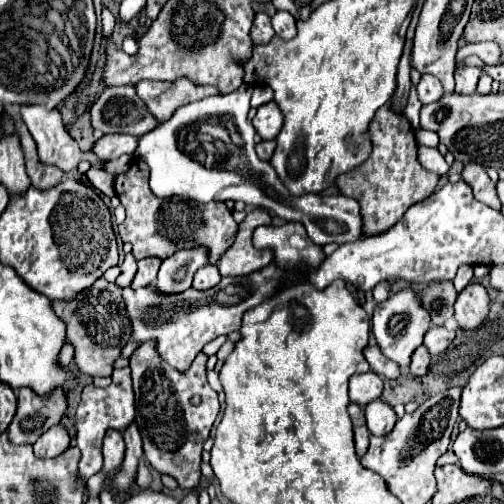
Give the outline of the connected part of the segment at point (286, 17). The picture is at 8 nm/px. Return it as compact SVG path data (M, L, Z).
M276 12L272 16L272 28L284 40L290 40L296 36L296 20L290 12Z

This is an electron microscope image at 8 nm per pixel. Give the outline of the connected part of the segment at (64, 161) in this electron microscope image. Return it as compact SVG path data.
M22 104L20 114L38 146L42 162L54 164L64 172L74 170L84 160L103 168L104 163L93 152L82 152L78 148L76 140L66 132L58 108Z

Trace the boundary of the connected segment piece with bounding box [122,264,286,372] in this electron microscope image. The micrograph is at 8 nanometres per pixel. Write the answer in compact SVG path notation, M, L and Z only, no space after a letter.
M268 264L252 274L246 276L234 276L234 278L222 278L220 284L214 290L186 290L184 294L176 296L166 296L166 294L156 294L152 286L132 290L122 288L128 314L132 318L132 338L146 342L146 340L156 340L158 342L158 352L160 356L172 364L178 372L186 372L192 364L192 360L202 352L202 348L212 342L214 338L222 334L230 334L240 330L242 324L242 314L260 302L272 298L286 282L286 270Z

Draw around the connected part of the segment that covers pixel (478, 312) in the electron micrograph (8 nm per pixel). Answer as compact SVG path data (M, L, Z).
M468 284L454 304L454 318L464 330L472 330L482 324L482 320L488 316L488 304L490 296L482 284Z

